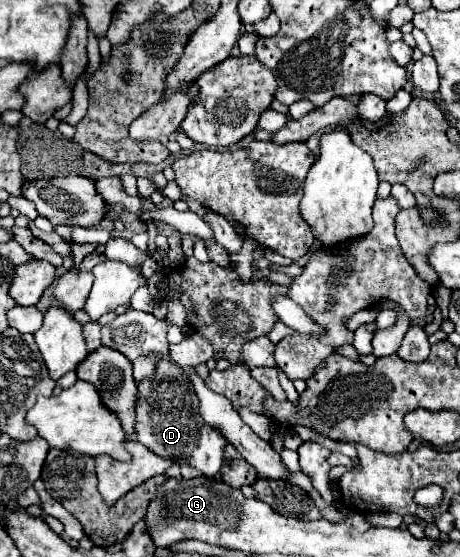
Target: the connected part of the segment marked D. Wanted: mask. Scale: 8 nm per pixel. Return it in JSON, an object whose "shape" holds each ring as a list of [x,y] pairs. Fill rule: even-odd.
{"shape":[[[161,364],[155,366],[157,374],[153,380],[139,382],[139,396],[137,396],[137,418],[135,418],[135,432],[137,440],[153,450],[157,456],[167,458],[177,464],[189,464],[197,468],[207,478],[219,478],[223,472],[225,462],[225,446],[227,440],[213,428],[201,420],[197,412],[197,394],[185,372],[175,364]]]}

